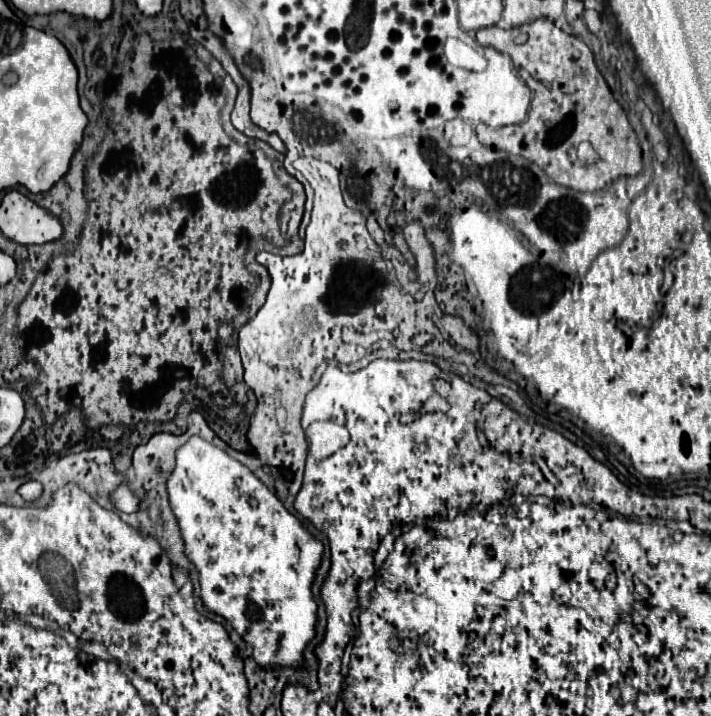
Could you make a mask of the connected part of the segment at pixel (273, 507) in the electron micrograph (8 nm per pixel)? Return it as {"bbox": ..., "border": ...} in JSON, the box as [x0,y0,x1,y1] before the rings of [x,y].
{"bbox":[168,436,322,668],"border":[[[192,436],[178,452],[176,452],[176,468],[168,480],[168,494],[170,494],[170,506],[172,506],[172,512],[174,516],[178,518],[178,524],[180,524],[180,532],[182,532],[182,538],[186,542],[186,556],[190,558],[190,562],[194,562],[194,566],[198,568],[200,572],[200,596],[206,604],[208,610],[224,616],[238,634],[244,636],[244,640],[248,644],[254,646],[254,660],[262,666],[262,668],[272,668],[272,666],[300,666],[302,664],[302,652],[306,648],[306,644],[314,638],[314,626],[316,626],[316,602],[312,598],[312,592],[310,592],[310,586],[312,586],[312,580],[314,580],[314,572],[316,568],[320,566],[320,558],[322,558],[322,542],[316,540],[304,526],[302,522],[292,516],[282,504],[280,500],[254,476],[254,472],[240,464],[236,458],[228,456],[222,448],[206,442],[204,438],[200,436]]]}

